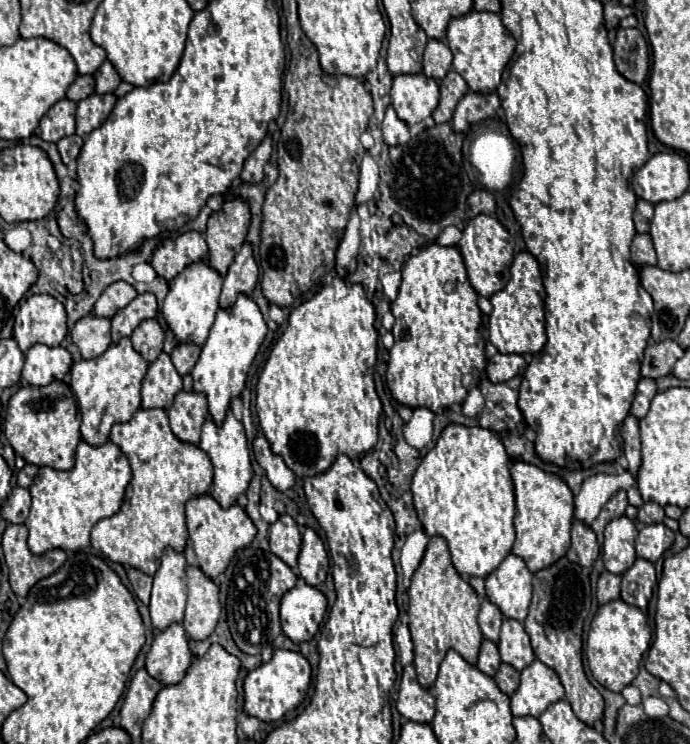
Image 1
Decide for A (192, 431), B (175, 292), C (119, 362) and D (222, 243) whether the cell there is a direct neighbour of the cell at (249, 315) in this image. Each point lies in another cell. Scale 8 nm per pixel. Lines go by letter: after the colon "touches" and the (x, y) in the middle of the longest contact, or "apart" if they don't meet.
A: touches (206, 401)
B: touches (210, 328)
C: apart
D: apart

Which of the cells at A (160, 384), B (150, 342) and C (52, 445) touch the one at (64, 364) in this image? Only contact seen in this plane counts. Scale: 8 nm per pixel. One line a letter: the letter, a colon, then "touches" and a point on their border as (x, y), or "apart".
A: apart
B: apart
C: touches (46, 385)

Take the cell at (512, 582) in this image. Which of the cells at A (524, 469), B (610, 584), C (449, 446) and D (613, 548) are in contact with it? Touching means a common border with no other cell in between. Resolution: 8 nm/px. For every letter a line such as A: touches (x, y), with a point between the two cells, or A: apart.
A: touches (523, 562)
B: apart
C: touches (498, 566)
D: apart

